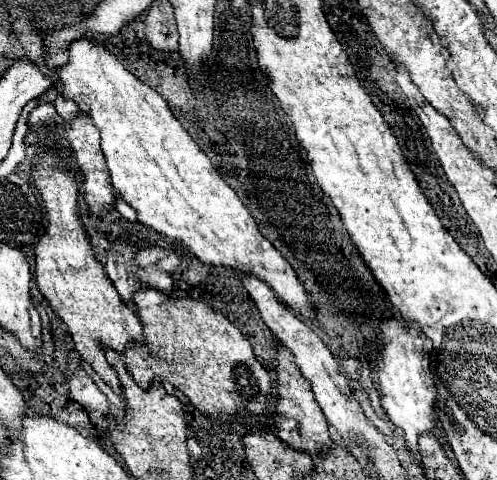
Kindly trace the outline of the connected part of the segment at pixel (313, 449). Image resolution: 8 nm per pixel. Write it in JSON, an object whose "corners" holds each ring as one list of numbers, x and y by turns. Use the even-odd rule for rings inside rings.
{"corners":[[277,341,277,355,273,359,273,369,277,373,277,381,275,381,275,389,277,389,277,411,275,411,275,431,281,437,281,441,285,441,287,445,305,451,309,455,319,455,327,443,329,443,329,429,327,429,327,421,323,411,319,409,317,401,313,399,313,391,309,381,299,373,299,369,293,363,293,355,289,353,289,349]]}

